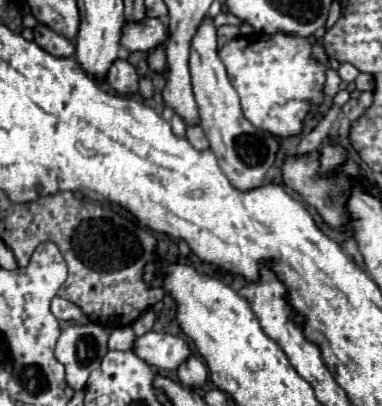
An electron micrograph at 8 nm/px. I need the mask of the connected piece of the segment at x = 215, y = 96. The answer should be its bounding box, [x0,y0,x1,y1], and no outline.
[189,16,279,190]

